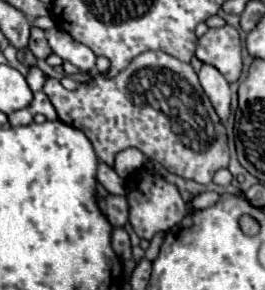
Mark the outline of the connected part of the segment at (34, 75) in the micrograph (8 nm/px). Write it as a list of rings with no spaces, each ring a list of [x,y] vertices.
[[[35,65],[29,67],[29,71],[27,71],[27,83],[29,83],[29,87],[33,91],[41,91],[45,81],[47,81],[47,77],[45,77],[45,73],[39,67],[35,67]]]

